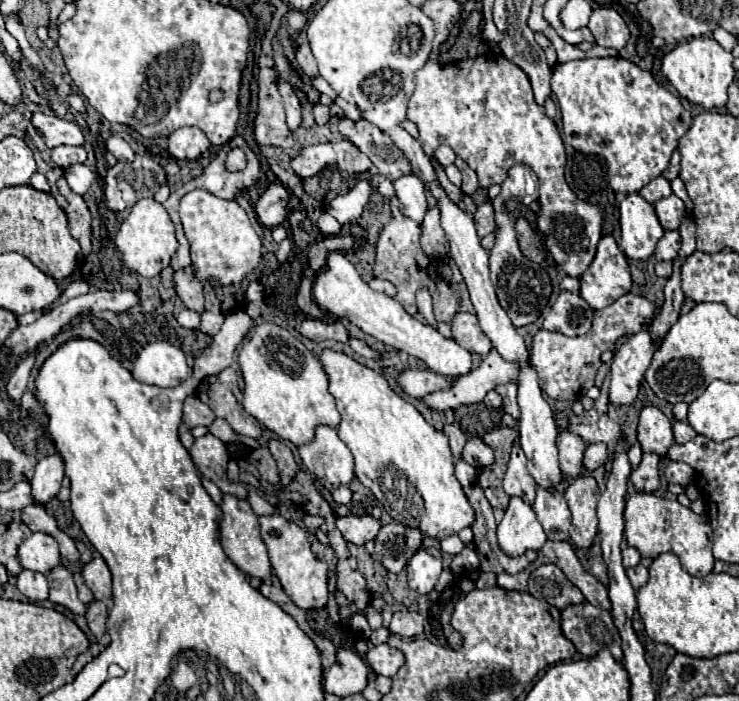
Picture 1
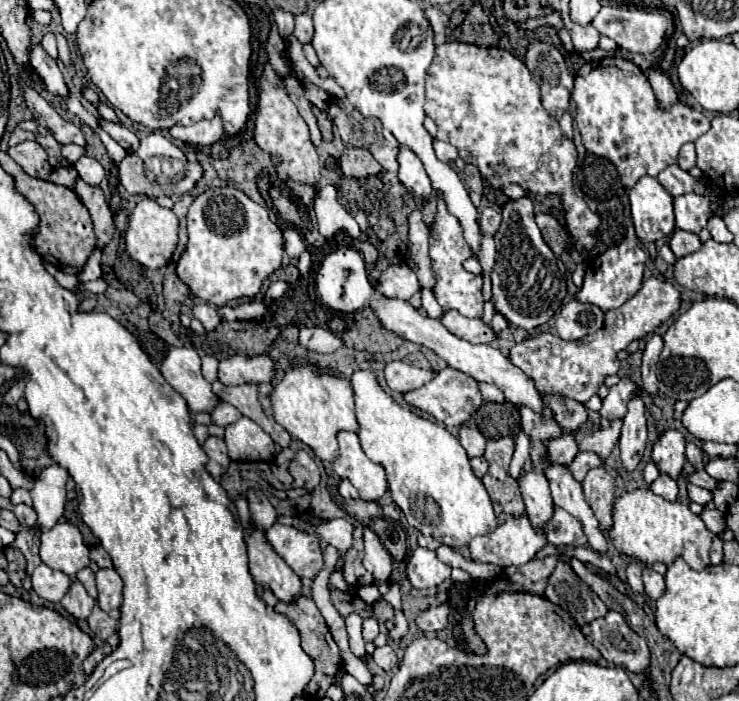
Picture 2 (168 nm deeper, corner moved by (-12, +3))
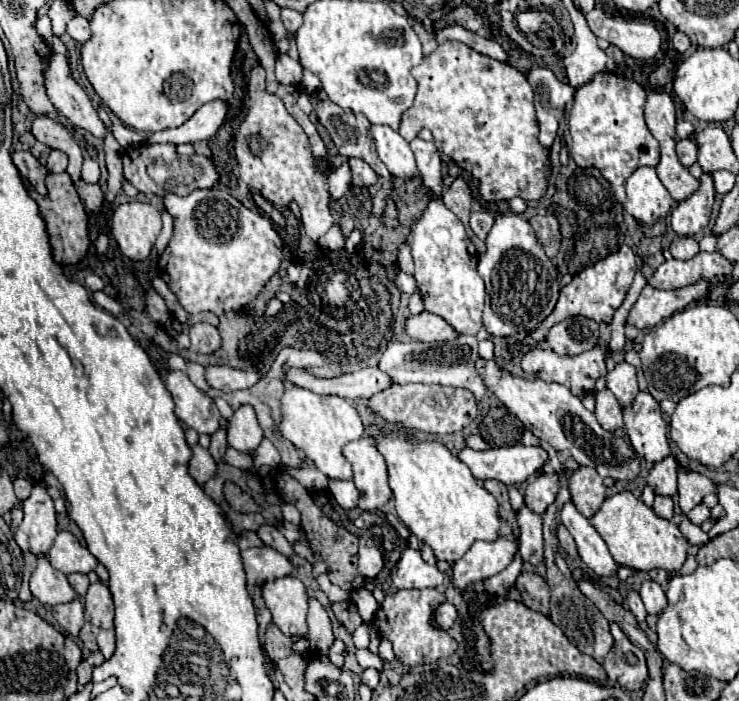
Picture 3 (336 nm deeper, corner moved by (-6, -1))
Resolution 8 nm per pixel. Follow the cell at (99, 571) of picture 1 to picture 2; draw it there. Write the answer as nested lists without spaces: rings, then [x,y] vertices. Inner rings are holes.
[[[100,568],[96,572],[96,586],[98,586],[98,606],[104,612],[118,608],[122,604],[122,578],[114,568]]]

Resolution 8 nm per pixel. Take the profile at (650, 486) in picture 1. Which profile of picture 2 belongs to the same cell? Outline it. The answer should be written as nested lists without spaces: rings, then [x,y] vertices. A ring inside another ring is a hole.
[[[660,474],[652,484],[650,484],[650,490],[666,500],[676,500],[678,496],[678,486],[676,486],[676,480],[670,478],[668,474]]]

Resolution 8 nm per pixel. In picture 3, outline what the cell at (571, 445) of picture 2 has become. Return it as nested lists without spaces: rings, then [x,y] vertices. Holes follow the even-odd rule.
[[[524,444],[516,446],[502,446],[502,448],[488,448],[488,450],[472,450],[462,448],[458,458],[470,468],[474,478],[480,480],[498,480],[506,486],[522,484],[528,476],[536,474],[538,468],[548,460],[544,448],[534,446],[528,448]]]

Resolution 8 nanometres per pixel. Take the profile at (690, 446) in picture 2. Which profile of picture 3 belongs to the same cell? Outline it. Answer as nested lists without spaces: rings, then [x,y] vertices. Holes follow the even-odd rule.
[[[686,470],[678,474],[678,506],[684,514],[688,514],[696,504],[702,502],[706,494],[718,490],[718,484],[704,474]]]

